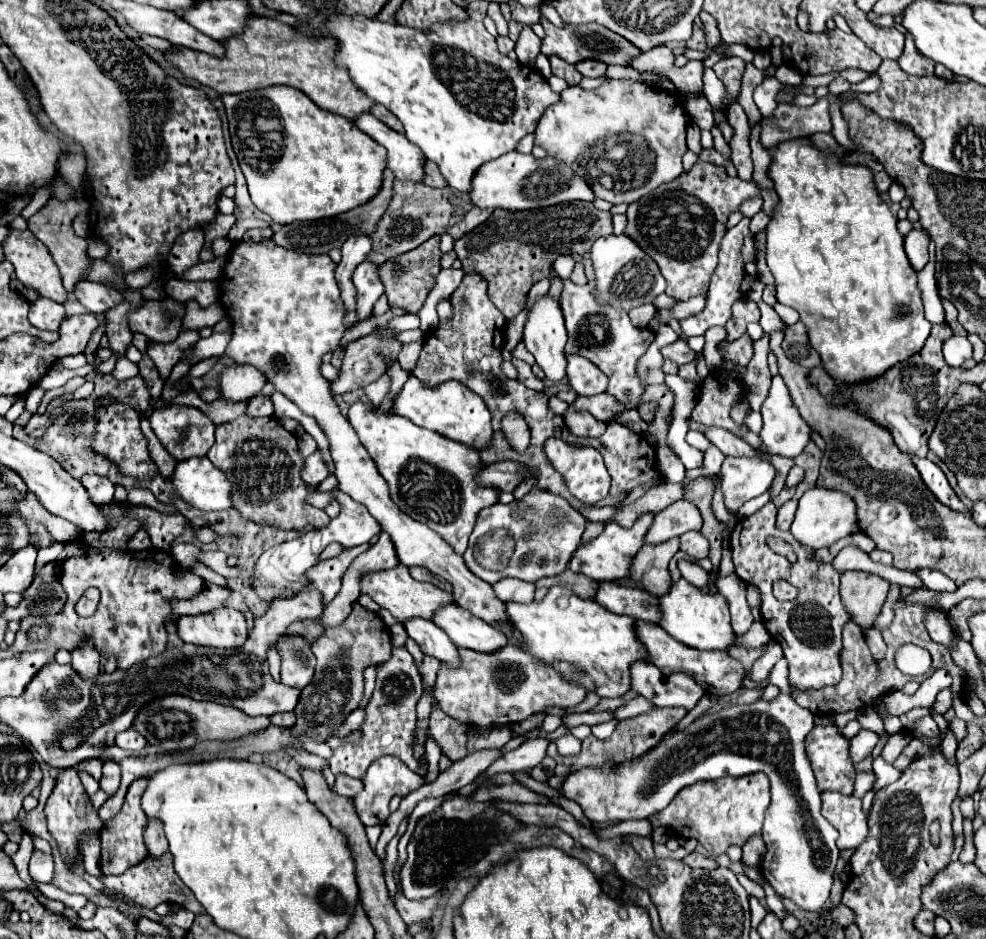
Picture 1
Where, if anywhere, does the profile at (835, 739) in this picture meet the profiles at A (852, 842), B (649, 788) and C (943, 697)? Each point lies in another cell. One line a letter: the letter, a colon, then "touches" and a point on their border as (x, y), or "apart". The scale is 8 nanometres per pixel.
A: touches (836, 791)
B: touches (809, 760)
C: apart

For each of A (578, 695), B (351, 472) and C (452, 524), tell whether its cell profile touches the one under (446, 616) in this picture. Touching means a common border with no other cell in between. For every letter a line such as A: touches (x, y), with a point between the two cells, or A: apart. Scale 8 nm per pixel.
A: touches (481, 651)
B: touches (473, 613)
C: apart

